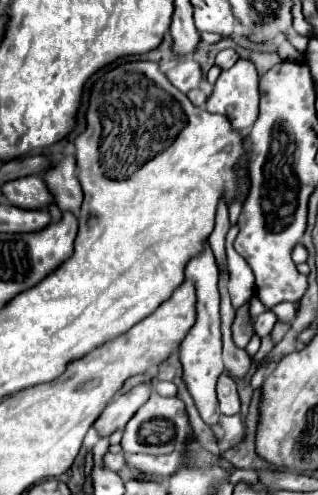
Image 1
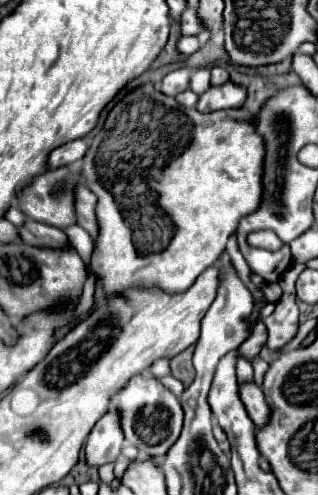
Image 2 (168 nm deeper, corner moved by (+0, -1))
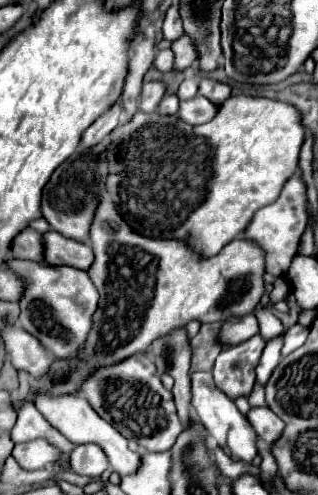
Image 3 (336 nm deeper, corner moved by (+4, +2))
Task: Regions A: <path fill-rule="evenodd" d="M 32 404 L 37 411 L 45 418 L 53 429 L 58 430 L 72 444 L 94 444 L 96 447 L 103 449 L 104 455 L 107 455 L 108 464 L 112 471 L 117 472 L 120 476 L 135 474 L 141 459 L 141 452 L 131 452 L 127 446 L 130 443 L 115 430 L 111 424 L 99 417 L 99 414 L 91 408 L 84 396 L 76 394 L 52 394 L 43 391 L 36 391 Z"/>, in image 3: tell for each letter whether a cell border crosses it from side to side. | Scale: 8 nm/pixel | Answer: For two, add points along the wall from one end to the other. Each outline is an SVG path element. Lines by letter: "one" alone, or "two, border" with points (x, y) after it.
A: one

